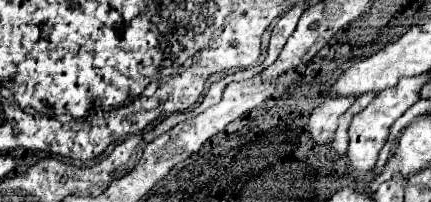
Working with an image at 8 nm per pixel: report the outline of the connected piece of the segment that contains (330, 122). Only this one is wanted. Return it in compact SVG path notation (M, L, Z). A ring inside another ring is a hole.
M352 96L348 98L326 98L320 106L316 106L308 118L308 134L314 144L322 146L328 144L334 136L334 130L338 126L338 116L344 114L350 104L354 102Z

